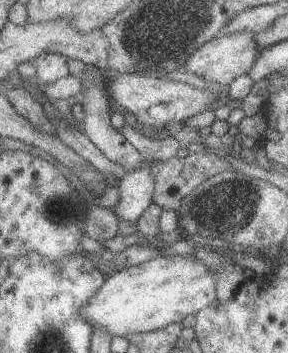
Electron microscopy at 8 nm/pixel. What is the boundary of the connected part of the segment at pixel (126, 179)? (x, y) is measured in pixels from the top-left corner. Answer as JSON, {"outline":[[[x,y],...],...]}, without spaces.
{"outline":[[[144,159],[142,167],[132,173],[127,173],[122,178],[119,187],[119,202],[115,211],[124,221],[136,223],[151,202],[154,179],[150,175],[151,159]]]}

